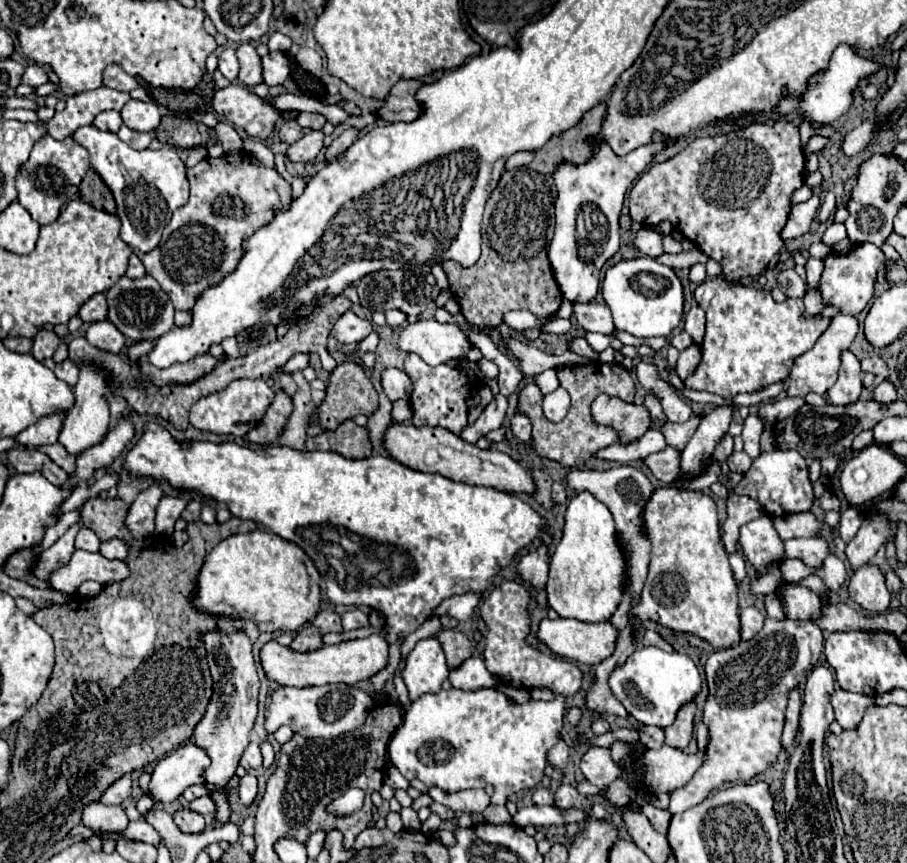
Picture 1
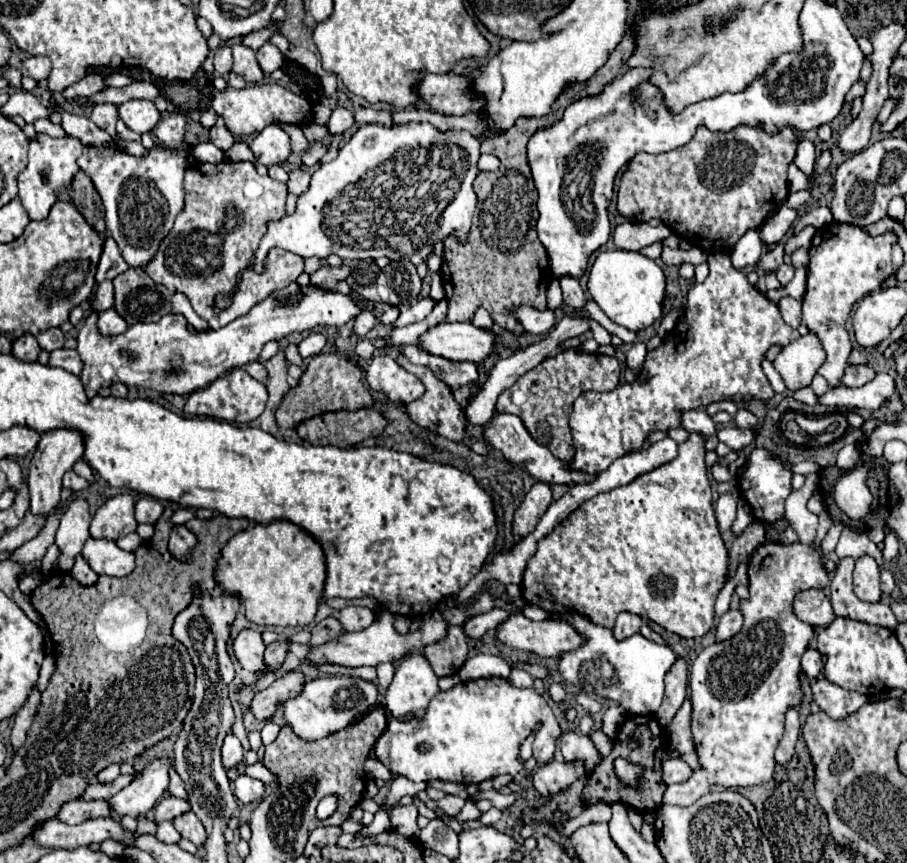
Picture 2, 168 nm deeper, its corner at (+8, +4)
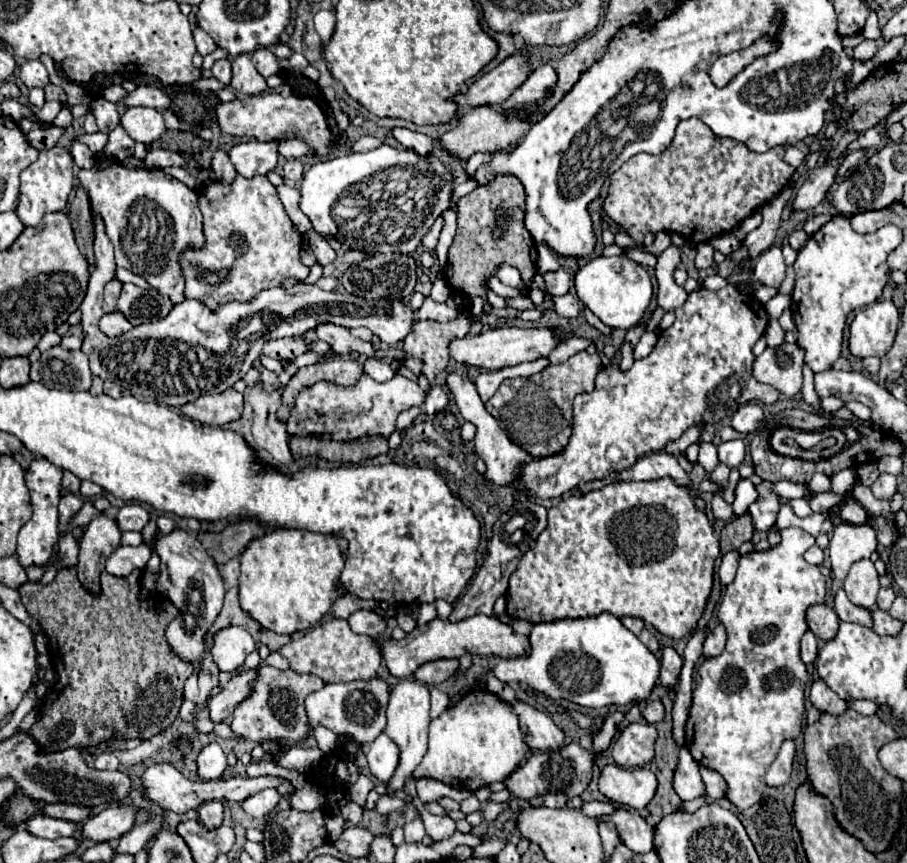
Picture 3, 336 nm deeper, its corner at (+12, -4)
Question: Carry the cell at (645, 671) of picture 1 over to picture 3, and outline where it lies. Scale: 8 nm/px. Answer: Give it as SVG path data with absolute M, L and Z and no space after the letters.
M602 612L592 618L566 618L556 622L540 622L532 626L530 632L530 652L522 658L506 658L494 668L494 676L502 682L518 680L532 690L548 696L550 700L570 700L580 706L588 708L602 708L602 706L624 706L628 702L642 702L650 696L656 678L660 674L658 658L634 636L624 628L620 618L612 616L610 612Z

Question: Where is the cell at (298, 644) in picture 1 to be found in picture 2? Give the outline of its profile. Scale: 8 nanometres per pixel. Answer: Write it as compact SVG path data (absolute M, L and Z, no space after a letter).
M280 638L276 642L272 642L270 646L266 646L266 654L264 654L264 664L268 670L276 670L288 656L290 652L290 642L286 638Z

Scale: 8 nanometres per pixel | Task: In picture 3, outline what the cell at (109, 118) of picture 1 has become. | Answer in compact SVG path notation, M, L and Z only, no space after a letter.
M98 98L92 102L92 108L94 108L94 118L96 118L100 132L110 134L120 124L120 114L118 114L116 104L112 104L104 98Z

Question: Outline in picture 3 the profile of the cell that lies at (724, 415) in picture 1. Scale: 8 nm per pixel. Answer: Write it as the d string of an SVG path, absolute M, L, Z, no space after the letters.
M670 478L606 484L596 492L562 498L548 510L548 528L538 536L534 548L524 554L518 570L510 578L506 614L538 624L562 618L598 616L606 610L618 618L642 618L664 636L684 638L696 628L704 612L718 556L720 540L706 514L696 510L684 486L676 486Z

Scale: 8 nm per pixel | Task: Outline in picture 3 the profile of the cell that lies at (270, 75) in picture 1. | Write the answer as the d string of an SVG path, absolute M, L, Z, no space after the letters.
M268 48L254 50L254 52L252 52L252 62L254 62L256 70L258 70L264 78L268 78L268 76L280 72L280 66L278 66L278 60L276 60L274 52L268 50Z

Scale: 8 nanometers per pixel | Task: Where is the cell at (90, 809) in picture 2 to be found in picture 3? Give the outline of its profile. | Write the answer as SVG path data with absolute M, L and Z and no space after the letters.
M36 814L32 816L32 820L26 820L26 830L32 832L34 836L40 836L40 838L58 838L58 836L72 836L74 830L76 830L76 824L74 822L68 822L68 820L56 820L56 818L50 818L50 816L42 816L42 814Z

